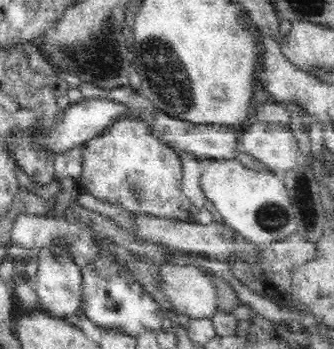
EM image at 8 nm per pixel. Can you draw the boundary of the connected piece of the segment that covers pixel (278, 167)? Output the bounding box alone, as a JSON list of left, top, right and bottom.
[240,119,302,171]

